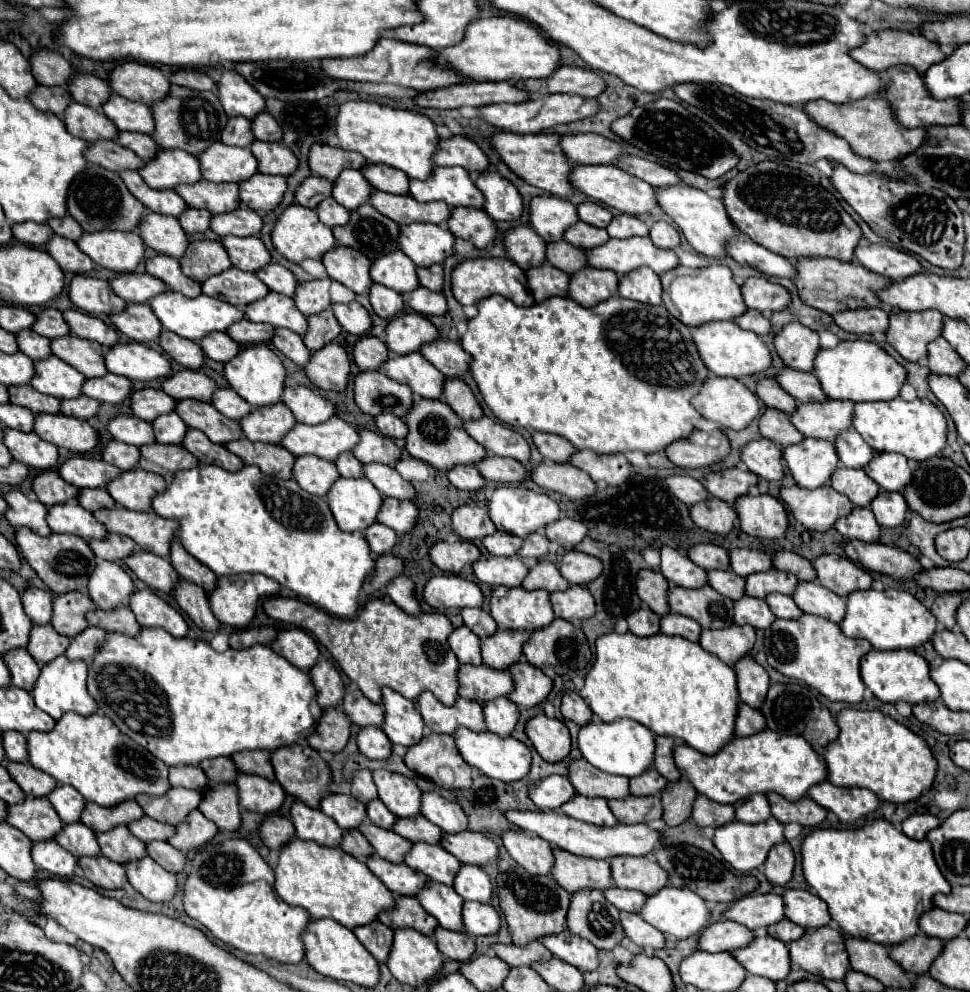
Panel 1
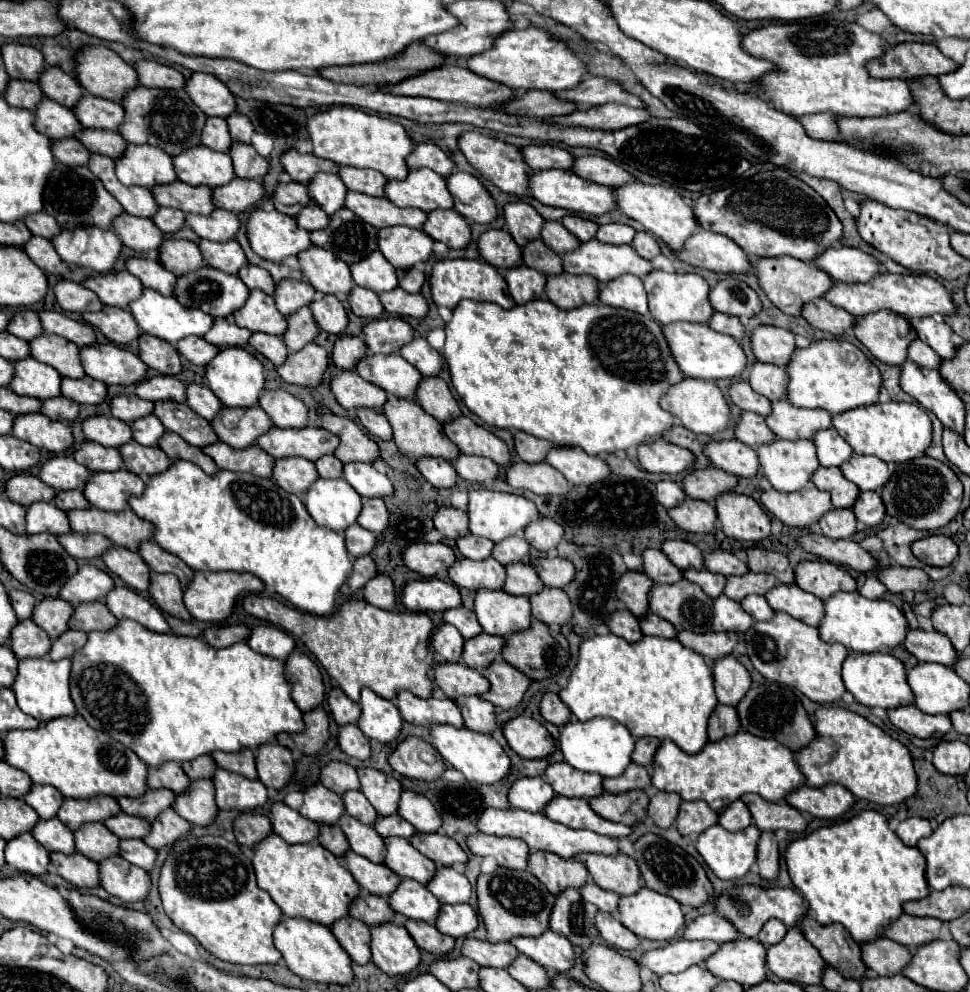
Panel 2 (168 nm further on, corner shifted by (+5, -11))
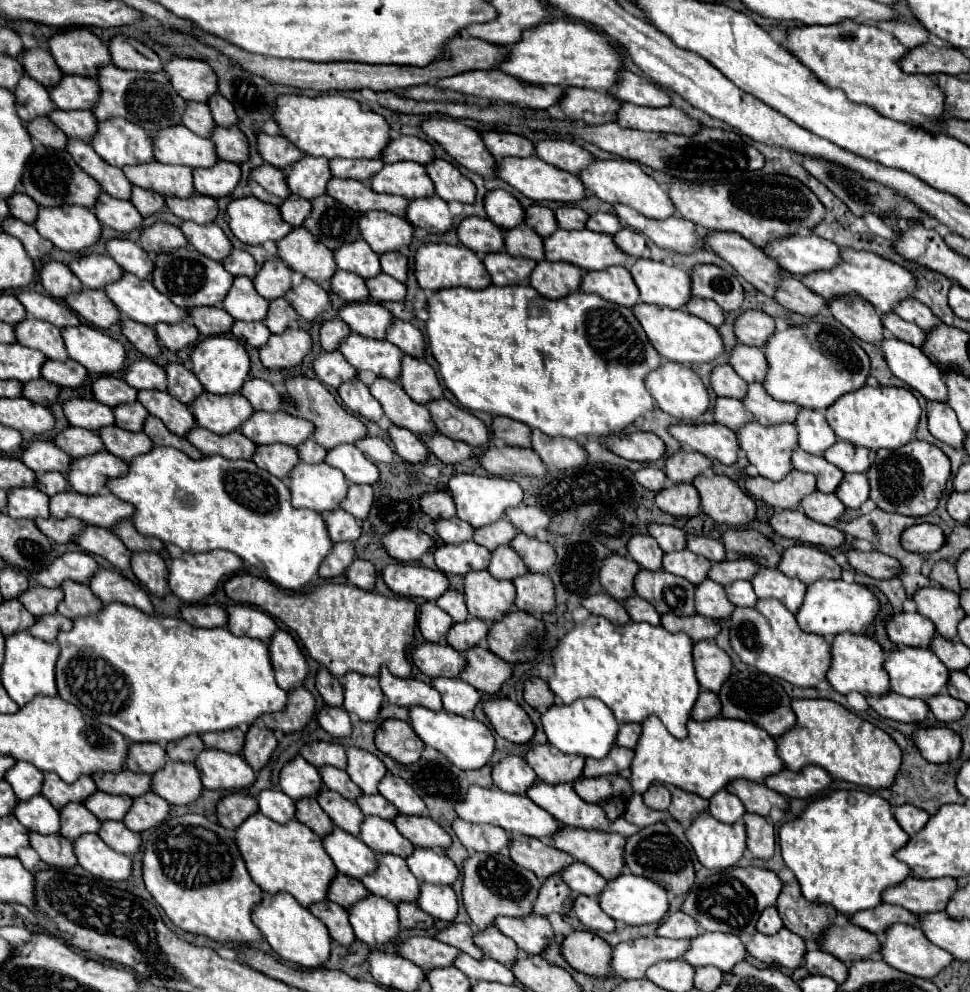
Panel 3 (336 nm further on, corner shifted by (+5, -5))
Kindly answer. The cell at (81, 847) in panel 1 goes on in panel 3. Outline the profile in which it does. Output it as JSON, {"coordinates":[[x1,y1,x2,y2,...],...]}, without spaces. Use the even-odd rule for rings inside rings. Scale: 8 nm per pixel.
{"coordinates":[[34,796,28,802,18,802,14,816,30,830,38,834,58,834,60,832,60,812,44,798]]}

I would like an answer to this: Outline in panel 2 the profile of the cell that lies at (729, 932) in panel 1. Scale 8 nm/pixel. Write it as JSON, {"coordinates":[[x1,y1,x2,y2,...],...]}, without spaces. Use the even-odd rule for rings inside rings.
{"coordinates":[[672,940,662,948,644,952,636,962,640,968,654,970,654,974,662,976,666,972,682,972,692,964,702,964,704,958,708,958,718,944,706,942,706,940]]}

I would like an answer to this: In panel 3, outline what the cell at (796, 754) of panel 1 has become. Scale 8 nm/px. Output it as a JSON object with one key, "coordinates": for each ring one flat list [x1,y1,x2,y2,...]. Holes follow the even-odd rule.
{"coordinates":[[650,716,642,724,642,736,636,746,636,756,632,760,632,788,636,794,644,794,652,782,672,784,686,792,698,794,710,800,718,790,724,790,734,780,750,780,762,784,768,776,784,770,784,762,778,756,778,746,772,736,762,728,732,720,732,718,714,718,706,722,688,722,688,738,678,740,664,730,662,722,656,716]]}

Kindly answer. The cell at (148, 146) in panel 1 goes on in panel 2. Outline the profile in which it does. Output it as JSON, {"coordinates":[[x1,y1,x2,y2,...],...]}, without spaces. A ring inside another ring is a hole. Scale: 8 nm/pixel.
{"coordinates":[[84,128,80,130,74,138,78,138,90,152,110,156,110,158,120,158,126,148,126,140,118,132,110,130,98,130,98,128]]}

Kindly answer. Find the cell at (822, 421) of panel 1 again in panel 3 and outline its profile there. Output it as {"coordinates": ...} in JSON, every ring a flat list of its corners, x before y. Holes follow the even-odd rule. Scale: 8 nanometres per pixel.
{"coordinates":[[750,384,748,394,742,402,756,416,756,420,764,426,778,426,780,422,792,422,794,424,794,420,800,412,800,406,772,400,762,384]]}

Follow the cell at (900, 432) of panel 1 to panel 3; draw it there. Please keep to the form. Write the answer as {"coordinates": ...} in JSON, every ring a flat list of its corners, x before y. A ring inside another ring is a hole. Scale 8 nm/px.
{"coordinates":[[862,386,860,390,838,398,830,408,826,408,824,416,840,440,854,446,864,446,868,450,896,450,912,440,922,416,922,408,908,388]]}

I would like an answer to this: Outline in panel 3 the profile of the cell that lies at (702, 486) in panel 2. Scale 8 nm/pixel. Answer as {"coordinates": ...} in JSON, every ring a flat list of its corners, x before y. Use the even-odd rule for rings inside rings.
{"coordinates":[[680,450,678,454,666,460,666,474,670,482,680,484,680,482,694,482,694,478,702,474,714,474,714,470,712,460,706,458,704,454]]}

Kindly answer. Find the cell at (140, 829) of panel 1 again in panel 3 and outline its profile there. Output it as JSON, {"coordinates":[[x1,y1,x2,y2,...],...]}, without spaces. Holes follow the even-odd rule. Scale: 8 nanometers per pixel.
{"coordinates":[[92,794,84,806,98,818,98,820,124,820,124,814,132,806,132,798,128,796,114,796,114,794]]}

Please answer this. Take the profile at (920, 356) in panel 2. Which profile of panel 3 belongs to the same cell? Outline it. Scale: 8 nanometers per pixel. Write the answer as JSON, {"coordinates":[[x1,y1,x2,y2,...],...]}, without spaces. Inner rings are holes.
{"coordinates":[[894,312,884,314,884,320,882,322,884,322,884,328,890,332,890,336,894,336,898,340,904,340,904,342,908,342,912,346,918,346,918,348,924,346,926,332,922,328,918,328,916,324,910,324,910,322,902,320]]}

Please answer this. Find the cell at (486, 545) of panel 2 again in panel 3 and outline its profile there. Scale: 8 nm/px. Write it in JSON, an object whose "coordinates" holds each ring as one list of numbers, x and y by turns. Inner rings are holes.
{"coordinates":[[450,518,450,520,436,520,436,532,444,542,460,544,472,540,474,528,468,526,468,522,462,522,460,518]]}

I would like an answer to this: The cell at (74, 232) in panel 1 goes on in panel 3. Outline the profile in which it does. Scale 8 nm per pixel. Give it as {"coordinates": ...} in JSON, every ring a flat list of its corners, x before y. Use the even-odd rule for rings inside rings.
{"coordinates":[[18,192,16,196,12,196,12,198,8,200,8,206,10,206,14,218,18,218,18,220,22,220,22,222,26,222,26,224,36,222,36,214,38,214,40,206,38,206,32,198,28,198,24,192,22,192,22,194]]}

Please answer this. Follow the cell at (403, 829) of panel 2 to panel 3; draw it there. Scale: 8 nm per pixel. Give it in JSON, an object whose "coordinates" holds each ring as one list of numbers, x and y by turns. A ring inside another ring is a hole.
{"coordinates":[[376,794,376,796,360,796,358,800,356,800,356,804,360,806,360,810,366,814,366,816,380,816,380,818,384,818,384,820,394,820,400,812,386,800,386,798,382,798,380,794]]}

